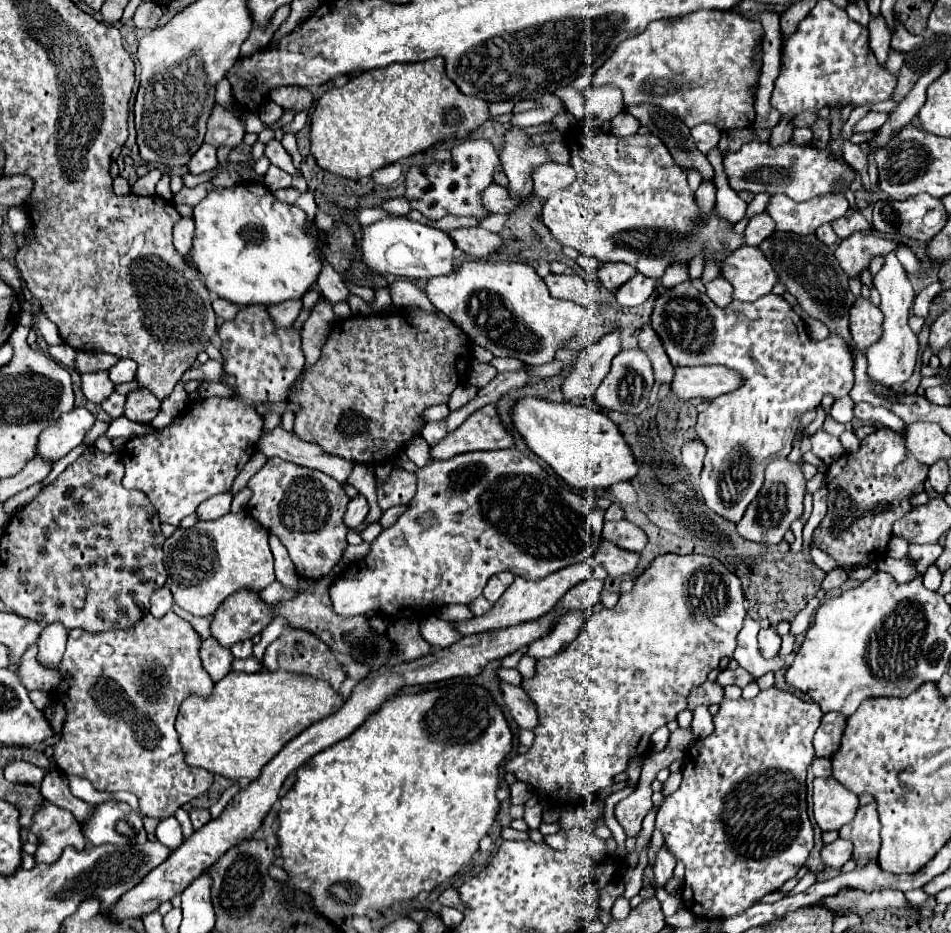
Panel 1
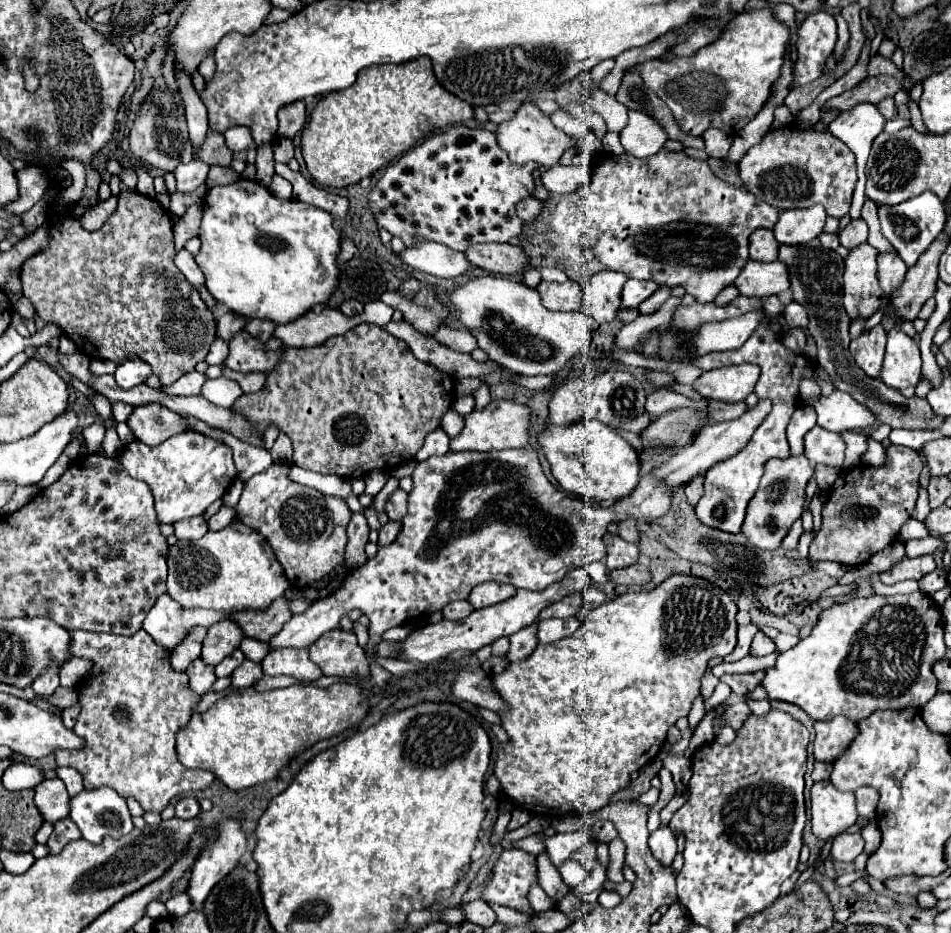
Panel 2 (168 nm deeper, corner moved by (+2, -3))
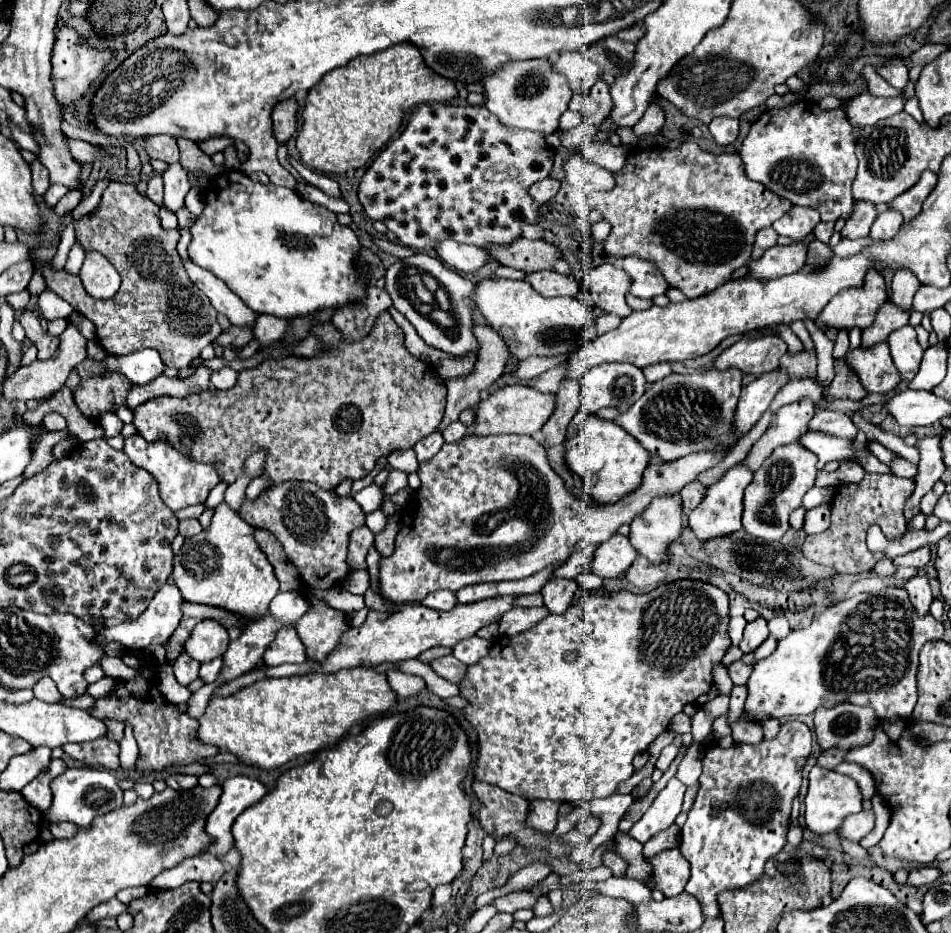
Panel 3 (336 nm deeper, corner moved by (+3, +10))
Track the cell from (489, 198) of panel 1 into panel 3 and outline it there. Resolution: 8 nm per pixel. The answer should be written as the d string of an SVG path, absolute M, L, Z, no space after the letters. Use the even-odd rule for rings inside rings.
M550 177L542 179L542 181L536 181L532 187L530 187L530 197L538 203L546 203L550 201L560 189L560 181L554 181Z

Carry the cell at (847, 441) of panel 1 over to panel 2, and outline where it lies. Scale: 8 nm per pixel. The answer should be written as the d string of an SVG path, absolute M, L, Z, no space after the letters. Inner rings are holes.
M869 438L869 450L863 454L861 462L867 462L869 466L883 466L885 464L885 448Z

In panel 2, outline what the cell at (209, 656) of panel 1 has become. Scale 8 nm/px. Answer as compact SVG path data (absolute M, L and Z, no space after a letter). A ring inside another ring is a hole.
M197 658L195 662L189 664L187 674L189 674L189 686L193 686L195 694L209 692L211 686L213 686L213 682L217 680L217 676L213 674L213 668L207 666L207 664L203 664L201 658Z

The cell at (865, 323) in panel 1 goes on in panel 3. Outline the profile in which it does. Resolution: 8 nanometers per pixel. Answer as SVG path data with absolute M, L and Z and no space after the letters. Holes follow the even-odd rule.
M878 343L872 347L856 347L848 351L844 359L854 367L860 383L870 393L888 393L902 381L892 365L886 343Z

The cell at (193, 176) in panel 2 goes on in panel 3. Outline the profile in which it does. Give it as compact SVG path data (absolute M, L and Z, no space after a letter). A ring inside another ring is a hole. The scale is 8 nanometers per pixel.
M172 163L164 173L164 205L170 211L178 211L184 205L184 197L190 191L188 171L180 163Z

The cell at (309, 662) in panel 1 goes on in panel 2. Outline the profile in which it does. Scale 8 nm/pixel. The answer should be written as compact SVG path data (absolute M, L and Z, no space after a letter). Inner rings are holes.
M281 648L281 650L269 652L263 658L261 668L269 676L287 674L303 682L313 682L321 676L319 666L311 662L307 650L297 650L297 648Z

